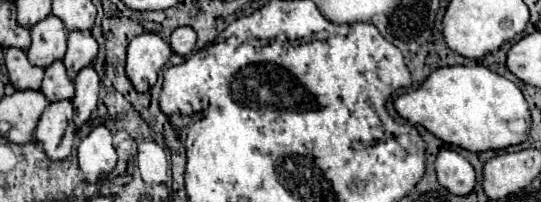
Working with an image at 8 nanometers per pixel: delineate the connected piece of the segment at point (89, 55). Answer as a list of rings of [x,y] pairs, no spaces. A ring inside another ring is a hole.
[[[90,31],[68,33],[68,51],[66,57],[62,59],[68,77],[74,79],[80,73],[80,69],[90,67],[92,61],[96,59],[96,53],[98,53],[98,43],[90,35]]]

